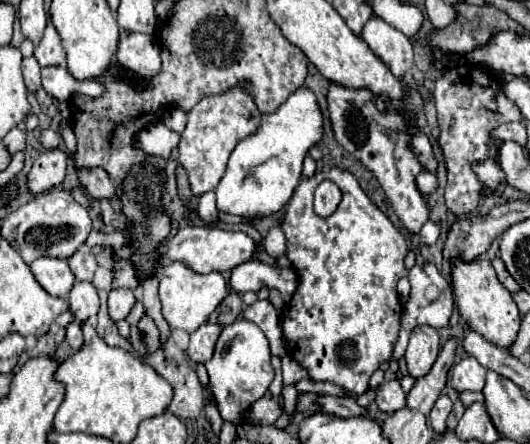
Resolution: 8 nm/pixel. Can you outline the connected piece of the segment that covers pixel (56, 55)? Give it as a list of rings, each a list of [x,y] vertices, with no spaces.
[[[48,22],[44,38],[34,48],[34,56],[40,66],[66,66],[66,54],[62,48],[62,40],[52,22]]]

